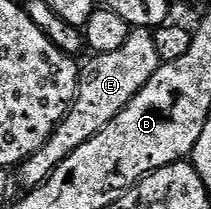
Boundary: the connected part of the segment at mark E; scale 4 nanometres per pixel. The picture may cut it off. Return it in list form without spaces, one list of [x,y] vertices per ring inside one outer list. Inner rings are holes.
[[[133,29],[128,35],[126,44],[114,52],[105,54],[92,54],[88,63],[83,63],[80,72],[80,86],[76,89],[76,99],[72,102],[71,108],[66,112],[66,116],[54,128],[50,140],[38,148],[32,156],[20,163],[18,173],[20,173],[20,182],[24,185],[25,191],[33,190],[34,187],[42,185],[49,176],[74,152],[74,148],[82,148],[86,140],[98,136],[134,96],[154,76],[154,72],[162,65],[158,56],[158,48],[154,48],[154,36],[152,30]]]

